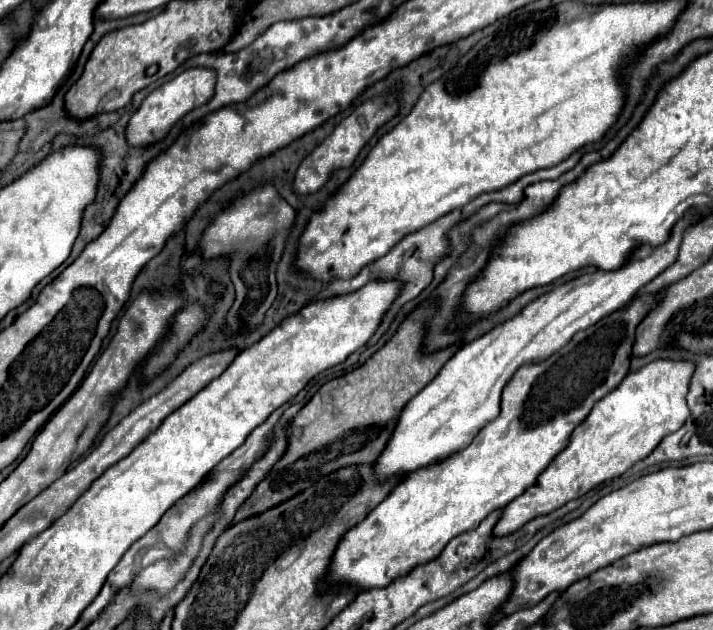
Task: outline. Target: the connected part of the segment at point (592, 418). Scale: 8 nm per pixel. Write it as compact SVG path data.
M659 358L649 362L647 366L643 366L641 370L631 372L609 396L605 396L603 400L599 400L599 404L595 404L595 410L591 410L591 414L587 416L587 420L575 430L575 434L571 436L571 444L569 448L565 448L557 460L553 460L537 478L537 482L527 488L523 492L523 496L517 496L511 504L505 506L501 520L495 524L493 534L495 536L507 536L515 530L519 530L523 524L527 524L529 520L533 520L535 516L541 514L549 514L557 508L561 508L563 504L567 504L569 500L575 500L579 496L583 496L585 492L589 492L591 488L603 484L605 480L617 478L623 472L627 472L635 462L647 458L657 444L671 432L679 430L687 416L691 414L689 406L687 406L687 392L689 392L689 382L691 376L695 374L695 362L693 360L669 360L669 358Z

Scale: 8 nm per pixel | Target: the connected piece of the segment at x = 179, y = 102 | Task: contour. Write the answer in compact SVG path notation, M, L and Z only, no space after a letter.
M191 68L191 70L181 72L173 80L169 80L163 86L155 88L143 100L139 110L129 120L127 140L131 140L131 144L157 144L159 140L163 140L169 134L169 130L185 114L189 114L191 110L207 104L207 100L211 100L211 96L213 96L213 88L215 88L215 72L213 70L209 70L209 68Z

